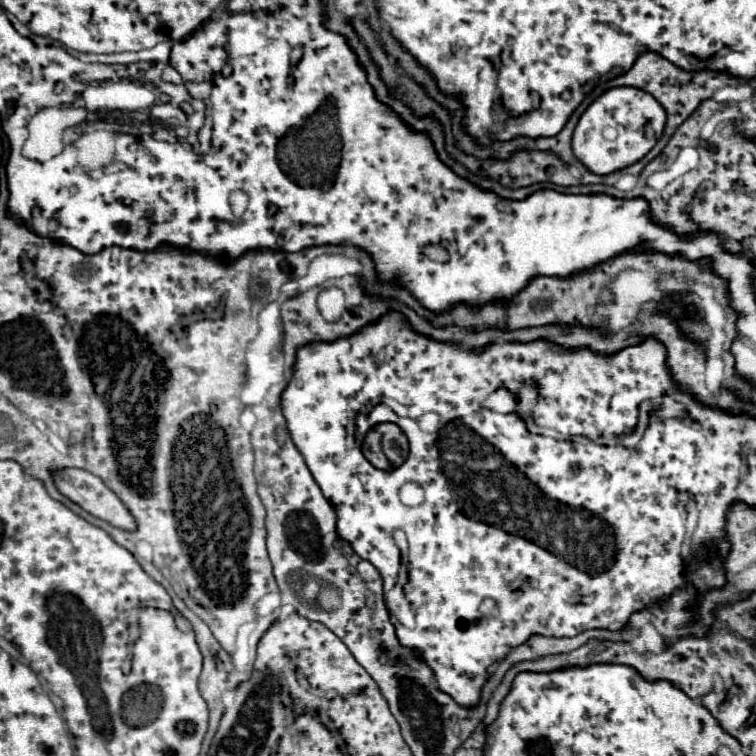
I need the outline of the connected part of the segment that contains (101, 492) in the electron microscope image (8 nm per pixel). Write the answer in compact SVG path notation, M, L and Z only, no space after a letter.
M62 469L56 475L56 485L66 497L70 497L94 517L104 519L118 529L136 531L138 523L134 515L96 475L82 469Z

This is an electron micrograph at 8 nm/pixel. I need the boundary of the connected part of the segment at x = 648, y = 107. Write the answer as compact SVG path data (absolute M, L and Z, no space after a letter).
M616 87L600 95L580 117L572 149L574 157L592 173L608 175L640 161L662 137L666 121L664 107L646 91L632 87Z

